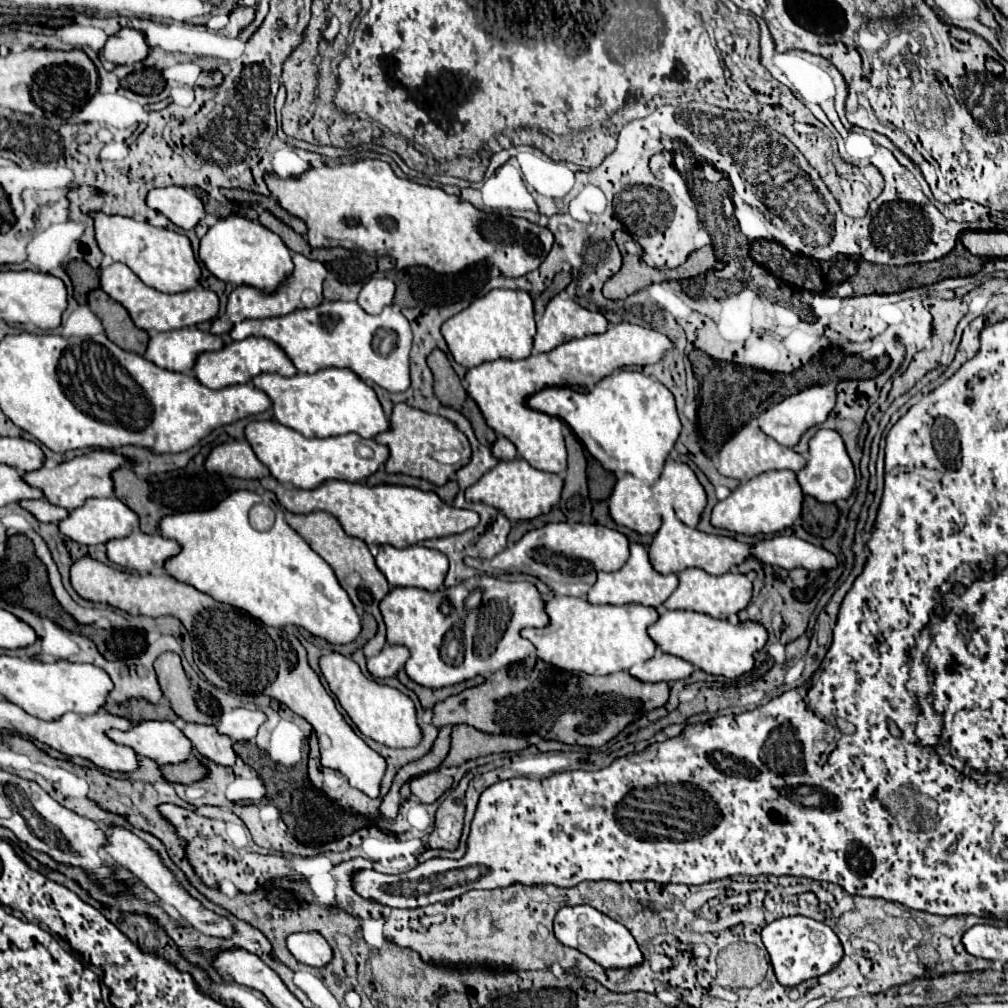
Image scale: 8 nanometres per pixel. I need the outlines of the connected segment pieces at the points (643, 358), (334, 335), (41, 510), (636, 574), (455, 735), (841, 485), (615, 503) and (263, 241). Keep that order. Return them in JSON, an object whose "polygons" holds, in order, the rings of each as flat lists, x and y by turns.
{"polygons":[[[623,322,611,326,603,334,569,340,545,354,533,354,525,360,495,360,471,368,465,374,465,382,467,382,465,390,469,398,473,398,475,404,479,406,487,426,493,428,495,434,509,438,523,460,527,460,533,468,563,474,567,468,565,440,561,434,563,422,559,418,529,408,527,400,535,392,551,386,555,388,587,386,591,382,589,372,593,372,593,384,597,384,605,376,613,374,613,370,617,368,655,364,671,348,673,348,673,340,667,338,665,334,655,332,651,328]],[[323,300,315,308,303,308,285,316,277,318,263,318,263,320,243,320,233,326,229,332,231,340,245,340,249,336,261,336,275,342,287,358,293,362,297,372,313,374,323,368,349,368,355,372,363,382,373,382,389,392,403,392,409,388,409,348,411,348,411,328,407,318,395,310,393,306,385,306,381,314,371,316,367,314,357,302,327,302]],[[21,500,19,506,31,512,39,522,59,522,69,514,65,508,49,504,47,500]],[[631,544,631,558,625,562,625,566,609,574,601,572,595,586,589,590,587,600,591,604,641,604,641,606,659,608,669,598,669,594,677,588,677,584,679,582,675,574,661,576,651,568,647,550,641,544]],[[467,724,453,726,451,730,451,748,441,766,459,766,467,760,497,754,497,752,515,752,527,746,525,738,517,736,489,736,477,732]],[[817,430,817,434,809,440,809,460,801,472,797,472,797,482,803,494,813,496,819,502,837,502,851,494,855,484,855,468,845,452,845,444,841,436,833,430]],[[667,460,661,478,647,490,641,490,641,484,637,484,635,478,631,478,629,474,619,478,613,488,613,494,609,498,609,514,617,524,621,524,629,530,635,530,639,534,655,534,661,526,661,504,669,504,673,508,675,516,683,524,695,528,699,522,699,516,705,508,705,502,707,502,705,490,699,484,693,470,687,464]],[[229,216,211,226,201,238,199,260,215,278,233,286,253,286,265,294,273,294,293,270,291,252,283,240,271,230,243,216]]]}

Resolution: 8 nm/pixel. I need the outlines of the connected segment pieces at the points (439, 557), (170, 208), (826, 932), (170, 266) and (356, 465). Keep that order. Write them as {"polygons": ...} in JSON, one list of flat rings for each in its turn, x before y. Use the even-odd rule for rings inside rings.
{"polygons":[[[385,544,379,546,375,560,391,588,413,586,427,592,435,592,443,586,443,578,449,566,445,554,423,546,407,546,397,550]],[[181,186,155,188,147,194,147,206,167,216,175,226,191,230,201,218,205,218,205,208,201,200]],[[807,916,779,918,763,928,761,938,769,952,779,984,791,986,791,988,809,978,827,974,843,958,843,948,841,948,837,934,827,924,807,918]],[[89,212,95,222,95,240,103,254,111,256,113,262,121,262,129,266,147,286,159,292,185,292,199,284,199,266,195,262,191,242,185,234,155,228,147,222,137,222,119,214,103,214]],[[253,420,245,426,245,438,251,444,257,458,269,468,271,476,281,484,291,484,295,488,313,490,327,480,361,482,377,472,389,458,389,448,377,444,375,440,363,440,357,434,343,434,331,438,305,438,299,432,285,428,279,422]]]}

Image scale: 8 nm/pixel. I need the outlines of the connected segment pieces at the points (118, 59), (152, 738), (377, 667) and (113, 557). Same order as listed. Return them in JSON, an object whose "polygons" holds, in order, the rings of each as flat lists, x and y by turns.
{"polygons":[[[121,28,117,34,109,36,103,56,107,62,115,66,129,66,135,62,143,62,149,54,149,46,145,36,133,28]],[[139,720,131,722,129,730,109,730,105,734,157,764,177,764,191,756,191,742,169,720]],[[385,646,377,656,367,658,367,670,375,678,395,676,395,672,407,662,409,650,405,646]],[[133,532,121,540,109,540,105,548,107,558,129,572,149,572,153,568,161,568,169,556,179,552,179,544,175,540,163,538,159,532]]]}

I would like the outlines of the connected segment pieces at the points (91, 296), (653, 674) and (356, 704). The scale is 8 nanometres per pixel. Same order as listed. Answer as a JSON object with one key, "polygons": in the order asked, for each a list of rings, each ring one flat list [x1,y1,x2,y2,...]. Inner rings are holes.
{"polygons":[[[97,288,87,294,87,306,101,320,103,330,111,342,115,342,119,348,127,352,137,352,139,356,145,352,149,340,147,332,137,330,133,326,129,314,117,300,113,300,109,294]],[[659,650,653,658,629,668,629,674,641,682,675,682,675,680,687,678,691,672,693,672,693,666,689,662]],[[337,652,323,654,319,658,319,668,327,686,337,696,339,704,363,736,369,736,389,748,411,748,413,744,419,744,421,730,415,720,415,706,411,698,407,698,395,688,377,684,373,678,363,676,359,666,351,658,341,656]]]}

